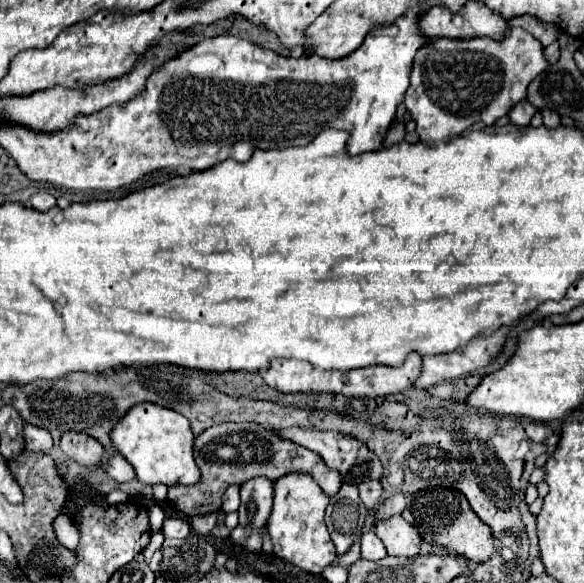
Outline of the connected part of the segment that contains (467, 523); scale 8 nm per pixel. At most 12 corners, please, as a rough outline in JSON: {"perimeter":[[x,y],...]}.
{"perimeter":[[454,488],[410,498],[422,538],[470,564],[494,552],[490,528]]}

